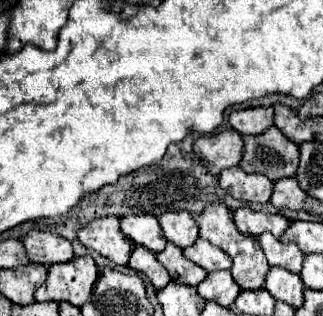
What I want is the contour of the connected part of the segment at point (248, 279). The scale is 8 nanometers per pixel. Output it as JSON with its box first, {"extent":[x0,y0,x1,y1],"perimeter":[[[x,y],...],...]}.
{"extent":[196,204,270,290],"perimeter":[[[206,204],[204,210],[196,216],[196,222],[200,226],[200,236],[208,242],[212,242],[214,246],[222,248],[230,258],[232,258],[232,278],[236,280],[236,284],[242,288],[242,290],[258,290],[262,288],[262,282],[266,278],[266,272],[270,268],[258,240],[254,236],[244,236],[236,230],[234,226],[234,220],[232,220],[232,212],[224,206],[224,204]]]}

